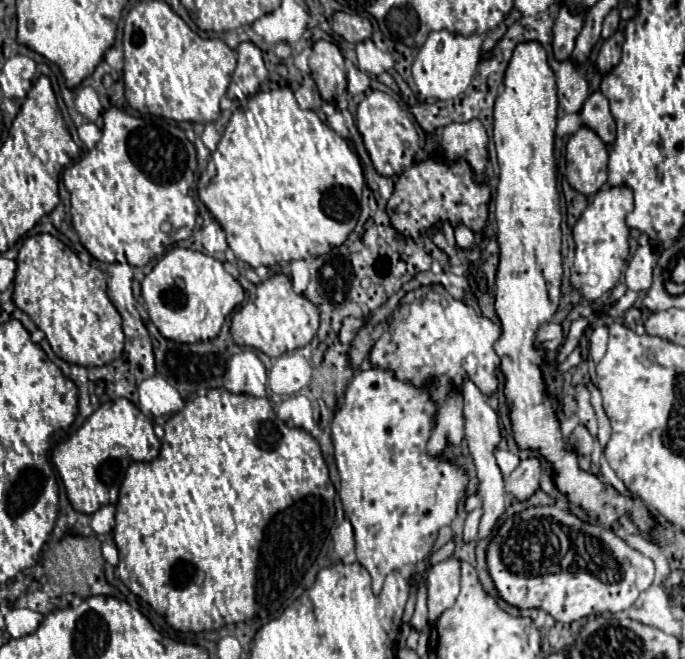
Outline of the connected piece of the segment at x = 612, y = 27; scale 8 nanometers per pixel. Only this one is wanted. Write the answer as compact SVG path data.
M614 8L606 18L604 18L604 28L602 28L602 38L608 38L612 36L620 26L620 12L618 8Z

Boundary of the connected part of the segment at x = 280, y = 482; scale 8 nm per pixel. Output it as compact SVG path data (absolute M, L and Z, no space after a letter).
M224 388L210 390L204 396L188 400L186 406L168 418L164 424L162 452L152 462L132 462L126 470L124 482L120 486L120 498L116 506L116 526L114 542L120 550L120 561L116 566L116 576L142 600L146 600L166 622L180 632L204 632L226 626L228 622L262 618L268 620L278 614L290 600L294 588L302 582L302 576L316 560L324 538L334 522L334 484L328 476L326 462L322 458L318 442L302 428L286 426L274 412L268 398L256 398L248 394L232 394Z

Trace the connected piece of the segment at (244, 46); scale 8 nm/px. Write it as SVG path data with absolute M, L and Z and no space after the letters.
M242 42L238 46L238 66L232 74L228 88L228 96L244 102L259 90L260 82L264 82L268 70L262 60L262 52L252 42Z

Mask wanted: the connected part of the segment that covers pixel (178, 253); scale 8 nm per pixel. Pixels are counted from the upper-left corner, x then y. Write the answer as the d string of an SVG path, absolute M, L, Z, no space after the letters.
M174 246L142 280L142 298L150 320L164 338L194 344L218 336L226 316L244 300L244 288L224 270L220 260Z

